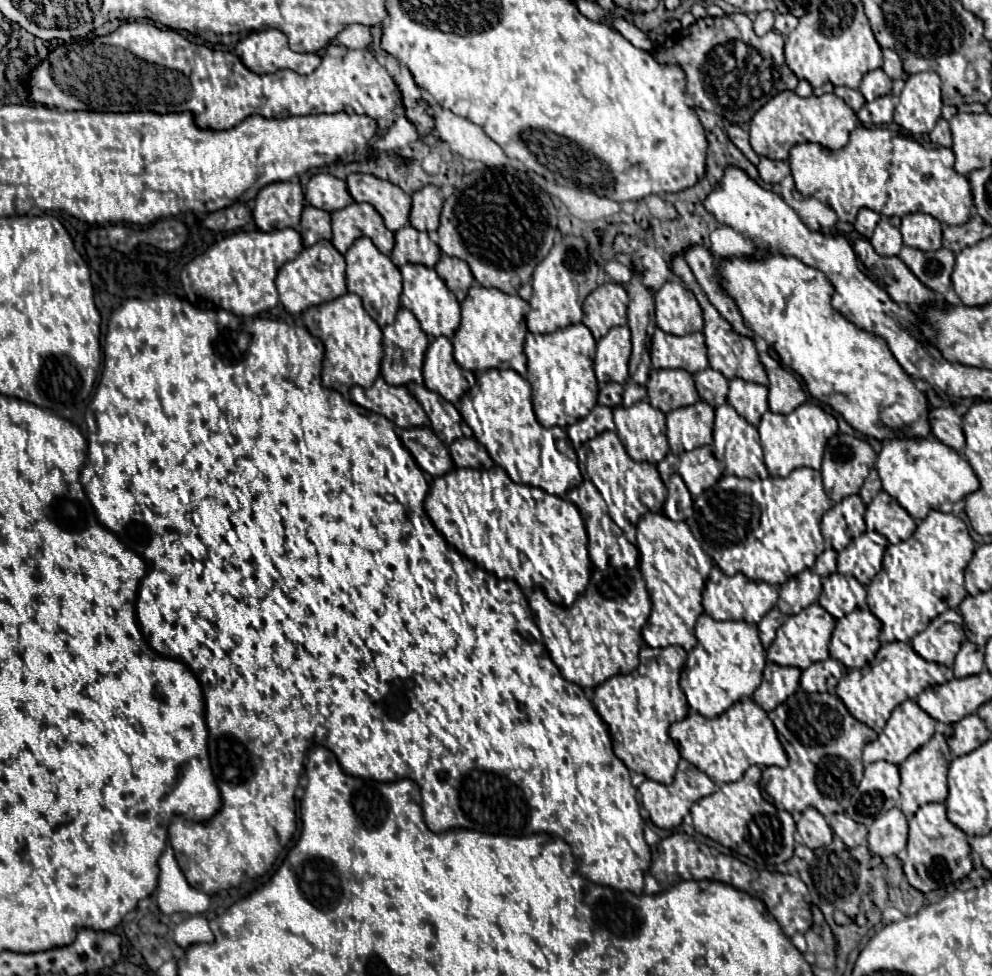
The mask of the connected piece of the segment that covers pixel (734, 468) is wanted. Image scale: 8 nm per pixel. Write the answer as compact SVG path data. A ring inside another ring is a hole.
M724 403L716 409L716 421L714 421L714 449L720 455L720 443L722 443L722 463L726 467L728 475L736 477L748 477L748 479L766 479L768 471L762 457L760 437L758 429L752 427L744 417L740 417L732 405Z

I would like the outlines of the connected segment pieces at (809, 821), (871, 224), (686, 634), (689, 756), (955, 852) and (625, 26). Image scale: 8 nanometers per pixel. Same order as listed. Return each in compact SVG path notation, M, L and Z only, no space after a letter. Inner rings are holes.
M806 809L804 813L800 813L800 819L796 821L796 829L802 835L806 847L810 849L826 847L832 841L832 829L824 821L822 813L818 813L816 809Z
M862 209L862 211L858 213L856 221L854 221L854 227L856 227L856 231L858 231L860 235L864 235L866 239L870 239L870 237L872 237L872 233L874 233L874 227L876 227L876 223L878 223L878 221L880 221L880 215L878 215L876 211Z
M646 513L636 525L636 546L639 551L639 569L652 599L652 613L642 637L650 647L678 645L690 651L698 645L694 637L696 619L702 613L702 591L704 579L712 569L712 559L704 553L701 542L692 537L684 521L672 521L664 513ZM704 577L704 579L702 579ZM692 637L692 647L690 647Z
M752 699L738 701L726 713L712 721L700 717L698 713L690 713L684 721L670 725L670 737L672 741L676 741L680 755L716 783L738 781L750 765L758 767L788 765L788 757L782 743L778 741L774 723L768 719L766 711Z
M926 803L910 819L908 859L904 861L904 873L908 883L918 891L928 893L964 879L972 871L970 854L971 847L966 833L948 821L946 807L942 803Z
M622 17L613 18L612 23L613 28L616 29L616 31L620 31L634 47L640 47L640 49L644 49L644 51L652 51L654 43L648 39L646 33L642 33L640 29L636 29L634 25L630 25L630 23L624 21Z

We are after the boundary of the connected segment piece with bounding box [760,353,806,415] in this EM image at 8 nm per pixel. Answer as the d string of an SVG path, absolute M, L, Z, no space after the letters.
M760 353L760 361L762 361L766 375L770 379L770 383L768 383L770 411L782 413L782 415L792 413L798 405L802 405L806 401L802 385L798 383L798 379L790 371L786 371L768 353Z

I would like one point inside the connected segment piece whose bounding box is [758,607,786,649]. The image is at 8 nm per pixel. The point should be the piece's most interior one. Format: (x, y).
(773, 619)

